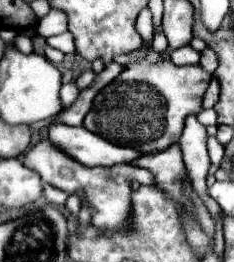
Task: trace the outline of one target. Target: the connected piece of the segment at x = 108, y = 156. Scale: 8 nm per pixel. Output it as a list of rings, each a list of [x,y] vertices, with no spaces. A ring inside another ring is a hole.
[[[53,122],[49,126],[49,138],[55,146],[59,146],[63,152],[67,152],[85,166],[111,168],[115,164],[131,164],[135,158],[143,156],[139,154],[139,150],[111,144],[103,136],[93,134],[83,126],[67,126],[61,122]]]

